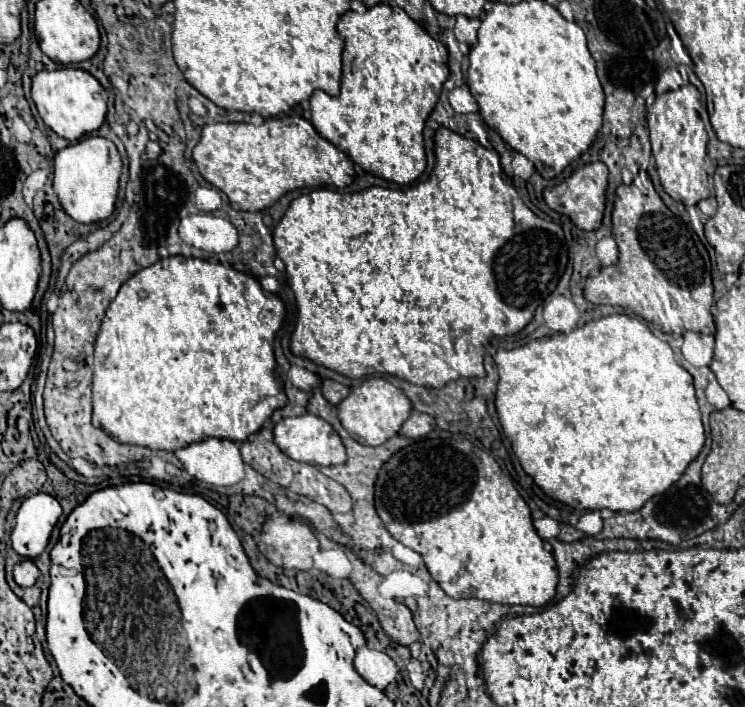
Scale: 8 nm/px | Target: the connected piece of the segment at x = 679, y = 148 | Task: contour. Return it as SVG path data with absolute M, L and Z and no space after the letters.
M689 84L675 92L665 92L657 96L655 104L647 112L647 128L649 128L649 138L661 184L673 200L683 202L685 206L695 206L699 200L711 196L709 176L703 170L708 135L703 120L695 110L697 102L699 102L699 92L695 86Z

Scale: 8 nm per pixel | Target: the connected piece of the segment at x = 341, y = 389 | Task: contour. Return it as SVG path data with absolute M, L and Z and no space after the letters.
M323 380L321 384L321 390L323 390L323 396L331 402L331 404L339 404L343 398L349 396L349 388L335 382L335 380Z

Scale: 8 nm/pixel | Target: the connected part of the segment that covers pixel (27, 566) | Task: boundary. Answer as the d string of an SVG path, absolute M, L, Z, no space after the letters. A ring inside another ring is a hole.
M21 560L21 562L15 566L15 582L17 582L19 586L33 586L39 576L41 576L41 572L39 572L39 568L35 566L33 560Z

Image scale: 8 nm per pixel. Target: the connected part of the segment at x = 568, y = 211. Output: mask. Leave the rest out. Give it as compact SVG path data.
M591 162L591 164L583 166L583 168L579 168L577 172L573 172L559 186L545 190L543 192L545 202L547 202L547 206L551 210L569 216L577 228L581 228L581 230L597 230L601 226L603 212L605 212L607 176L609 176L609 170L607 170L607 166L603 162Z

